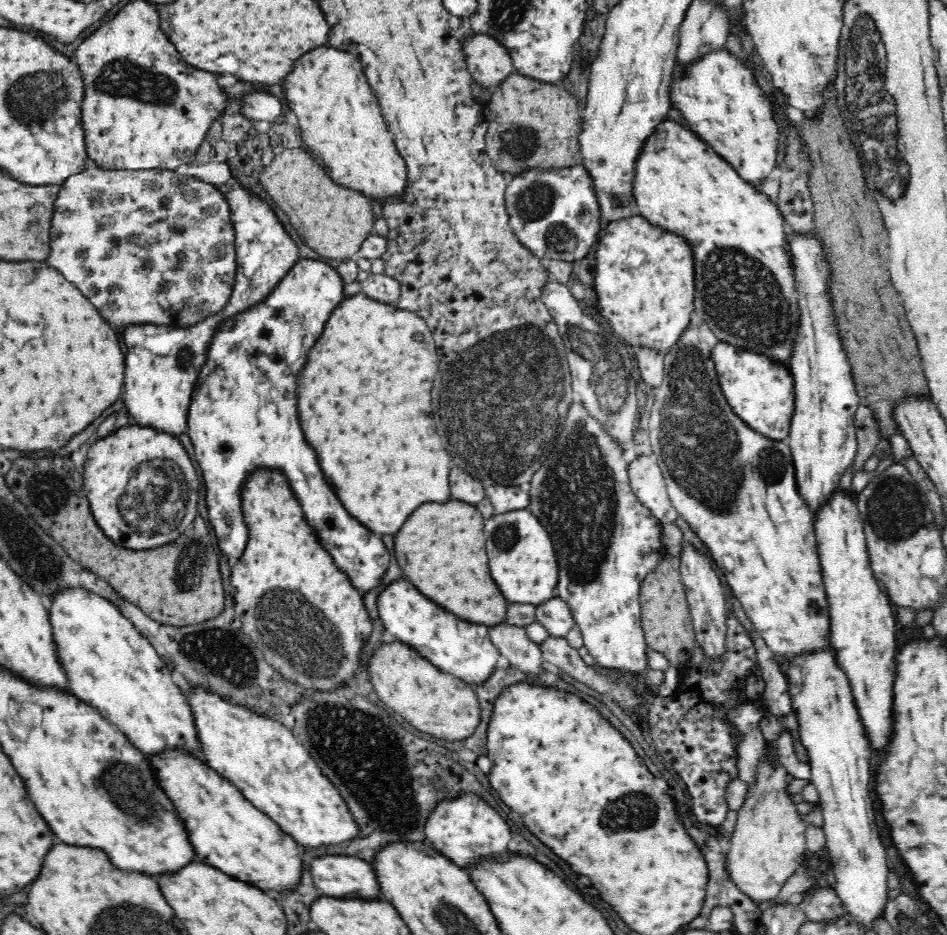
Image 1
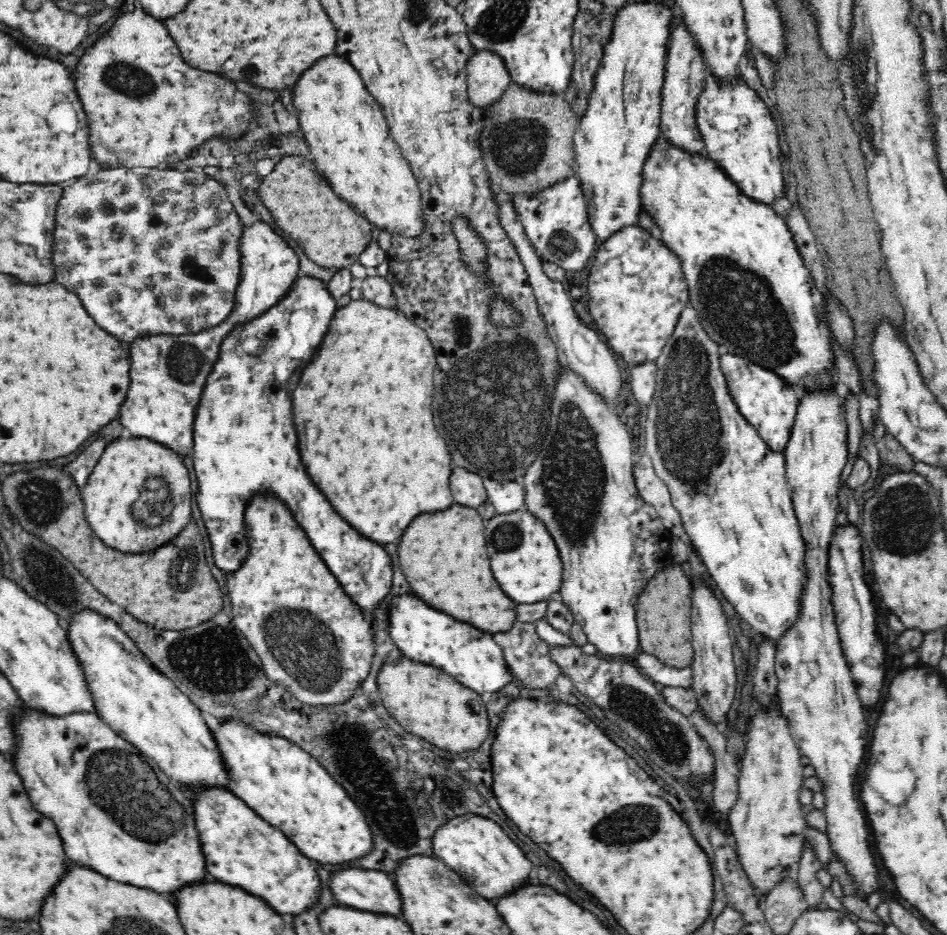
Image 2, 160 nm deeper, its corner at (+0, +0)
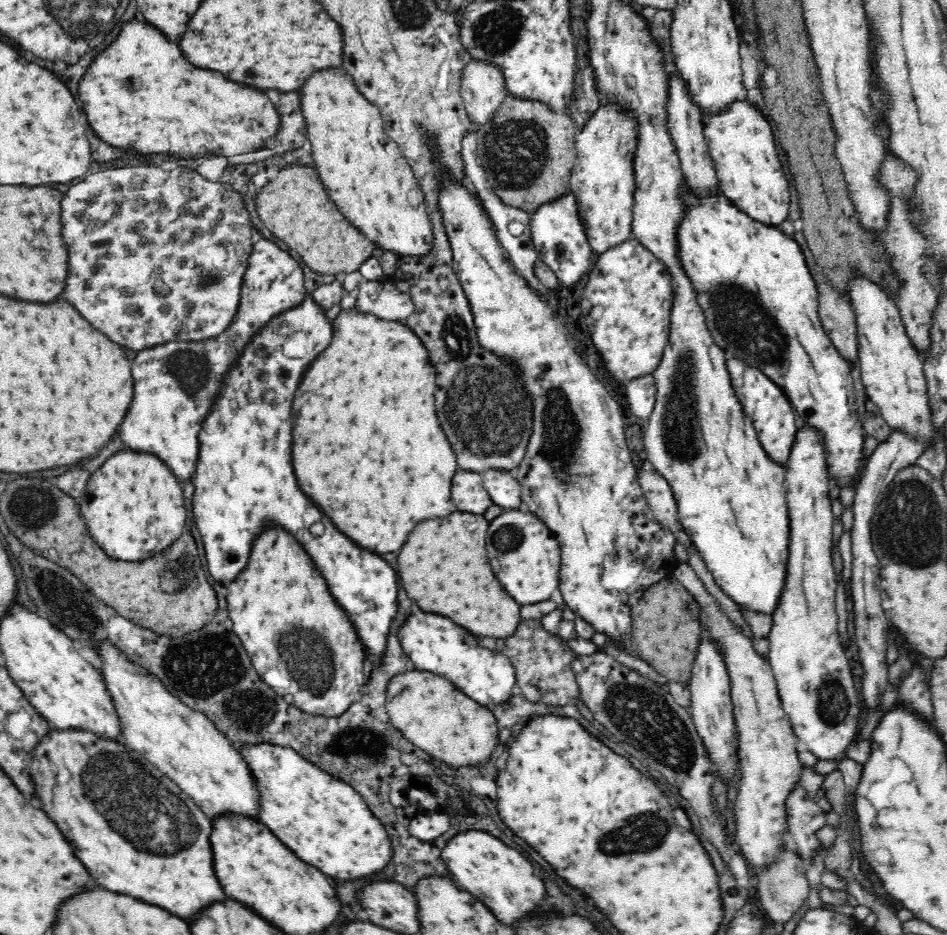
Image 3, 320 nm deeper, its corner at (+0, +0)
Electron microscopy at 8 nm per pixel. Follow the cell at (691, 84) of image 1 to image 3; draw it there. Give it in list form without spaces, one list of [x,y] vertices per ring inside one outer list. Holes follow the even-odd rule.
[[[747,99],[726,103],[701,120],[708,151],[718,180],[718,188],[751,218],[780,225],[789,214],[789,182],[776,151],[772,124]]]

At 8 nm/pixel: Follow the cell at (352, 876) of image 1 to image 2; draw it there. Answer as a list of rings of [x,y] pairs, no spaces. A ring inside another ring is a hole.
[[[350,866],[330,872],[329,889],[334,900],[360,910],[388,910],[388,914],[402,917],[401,901],[393,881],[380,870]]]

